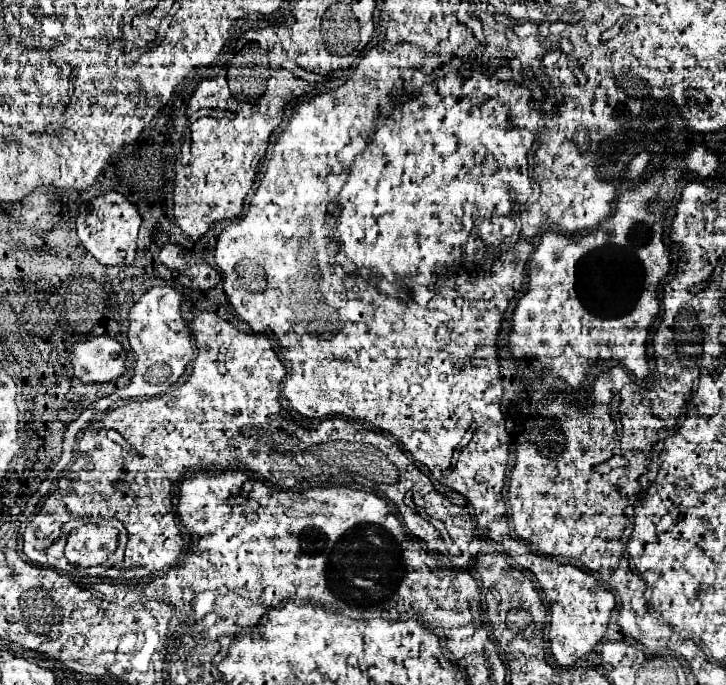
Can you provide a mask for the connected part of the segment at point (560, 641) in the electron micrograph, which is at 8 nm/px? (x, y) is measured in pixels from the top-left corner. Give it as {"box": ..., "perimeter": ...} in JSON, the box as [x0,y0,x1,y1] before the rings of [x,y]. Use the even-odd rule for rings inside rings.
{"box":[530,561,616,667],"perimeter":[[[534,561],[530,569],[546,599],[550,601],[550,647],[552,655],[558,665],[570,667],[586,653],[590,653],[604,637],[606,627],[610,623],[612,609],[616,607],[614,593],[608,591],[594,575],[582,571],[570,563],[556,563],[556,561]]]}

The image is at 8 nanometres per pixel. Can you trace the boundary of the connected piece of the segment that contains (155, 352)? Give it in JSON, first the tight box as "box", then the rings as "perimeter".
{"box":[128,285,194,399],"perimeter":[[[170,285],[150,287],[130,309],[128,317],[128,343],[134,353],[134,379],[130,383],[132,399],[148,399],[166,393],[186,371],[188,363],[194,359],[192,331],[182,317],[182,303],[186,295]]]}

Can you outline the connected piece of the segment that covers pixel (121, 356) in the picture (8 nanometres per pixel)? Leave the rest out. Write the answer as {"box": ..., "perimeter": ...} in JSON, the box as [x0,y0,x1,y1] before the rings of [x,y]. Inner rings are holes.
{"box":[72,334,128,383],"perimeter":[[[106,334],[74,343],[72,347],[74,375],[82,383],[112,383],[120,379],[128,371],[126,359],[126,349]]]}

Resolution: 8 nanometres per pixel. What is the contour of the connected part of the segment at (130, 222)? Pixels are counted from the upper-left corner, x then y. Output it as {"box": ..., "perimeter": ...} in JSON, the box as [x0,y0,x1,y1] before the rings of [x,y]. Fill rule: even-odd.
{"box":[76,191,140,267],"perimeter":[[[118,191],[104,193],[96,199],[90,201],[88,205],[80,207],[80,213],[76,217],[76,229],[78,229],[78,239],[84,245],[84,249],[102,265],[114,267],[114,265],[124,265],[132,267],[136,261],[136,237],[140,229],[140,215],[136,207]],[[90,209],[90,217],[86,211]]]}

